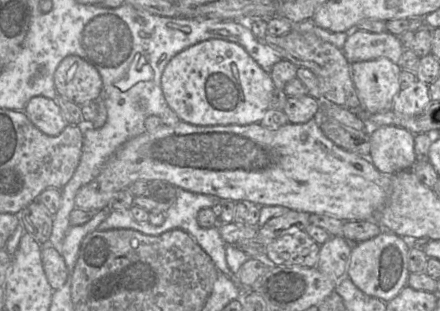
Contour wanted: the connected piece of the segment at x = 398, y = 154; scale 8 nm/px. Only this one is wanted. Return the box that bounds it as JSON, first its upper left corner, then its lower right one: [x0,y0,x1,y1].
[369,126,417,175]

